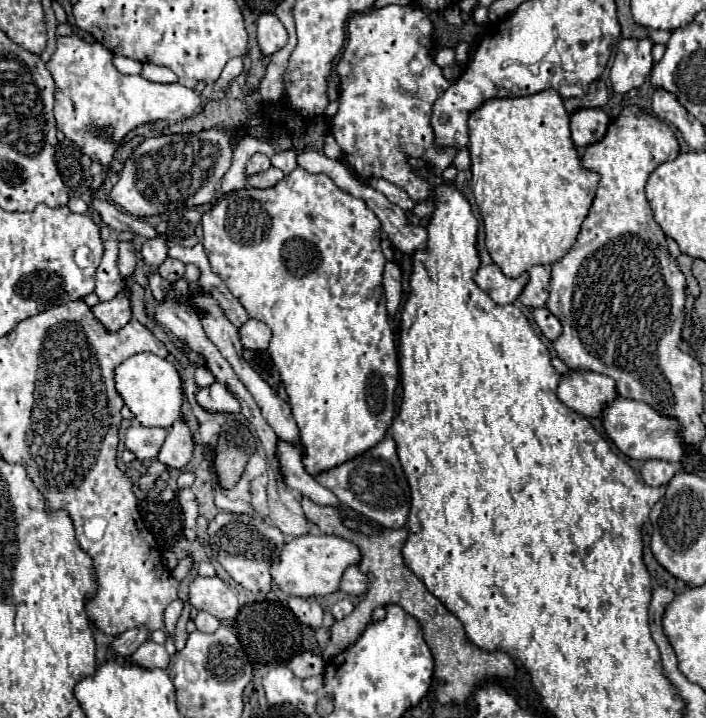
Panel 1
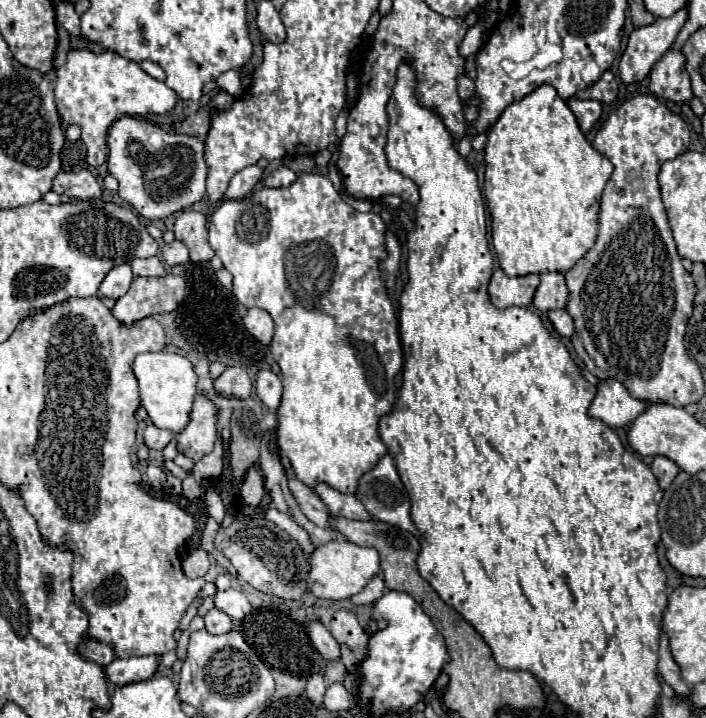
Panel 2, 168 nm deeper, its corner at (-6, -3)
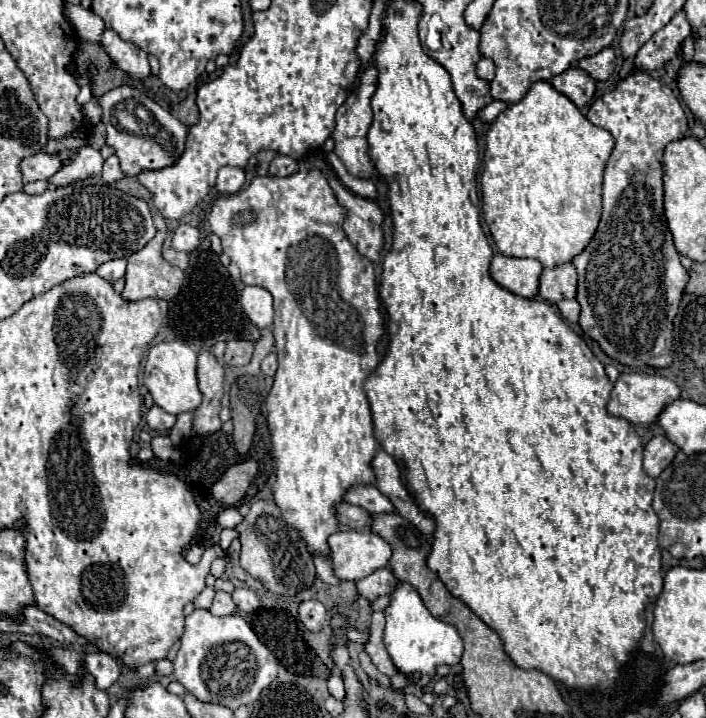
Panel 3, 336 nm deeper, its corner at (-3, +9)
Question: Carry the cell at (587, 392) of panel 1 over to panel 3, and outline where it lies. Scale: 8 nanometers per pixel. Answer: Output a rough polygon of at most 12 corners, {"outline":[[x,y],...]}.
{"outline":[[625,372],[617,378],[609,414],[637,426],[677,400],[679,386],[661,376]]}

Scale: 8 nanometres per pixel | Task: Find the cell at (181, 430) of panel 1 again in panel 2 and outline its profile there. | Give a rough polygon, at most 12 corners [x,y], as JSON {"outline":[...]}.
{"outline":[[198,394],[178,452],[198,462],[212,452],[216,406]]}

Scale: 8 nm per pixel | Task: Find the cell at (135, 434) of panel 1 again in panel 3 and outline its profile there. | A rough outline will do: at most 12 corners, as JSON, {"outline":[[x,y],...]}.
{"outline":[[159,406],[147,412],[147,424],[159,434],[167,434],[177,420]]}

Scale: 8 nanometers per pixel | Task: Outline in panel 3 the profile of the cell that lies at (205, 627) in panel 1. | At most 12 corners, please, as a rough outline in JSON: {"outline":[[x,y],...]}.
{"outline":[[215,594],[211,612],[215,616],[235,614],[231,594]]}

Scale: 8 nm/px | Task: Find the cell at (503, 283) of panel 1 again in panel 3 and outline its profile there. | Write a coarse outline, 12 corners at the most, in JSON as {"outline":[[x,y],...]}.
{"outline":[[495,254],[491,276],[509,292],[535,298],[543,264]]}

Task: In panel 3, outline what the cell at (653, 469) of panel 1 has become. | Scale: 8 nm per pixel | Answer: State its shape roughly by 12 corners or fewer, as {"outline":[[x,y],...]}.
{"outline":[[665,434],[645,444],[643,470],[651,478],[673,462],[677,448]]}

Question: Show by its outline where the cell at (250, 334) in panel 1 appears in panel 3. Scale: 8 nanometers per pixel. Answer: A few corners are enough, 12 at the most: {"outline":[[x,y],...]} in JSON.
{"outline":[[245,286],[241,306],[255,326],[273,324],[273,296]]}

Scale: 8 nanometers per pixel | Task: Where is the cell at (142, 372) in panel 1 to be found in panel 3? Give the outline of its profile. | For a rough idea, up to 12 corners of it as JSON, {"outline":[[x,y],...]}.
{"outline":[[185,342],[149,350],[145,386],[171,414],[199,408],[197,354]]}

